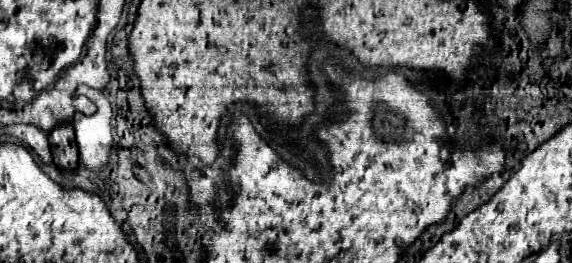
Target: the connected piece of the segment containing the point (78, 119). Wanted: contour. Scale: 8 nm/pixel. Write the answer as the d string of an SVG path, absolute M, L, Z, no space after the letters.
M80 84L74 90L74 96L84 94L96 104L96 114L86 116L82 112L74 114L74 130L76 130L76 144L80 150L80 162L88 170L100 170L108 162L108 154L112 148L112 106L108 96L98 90Z

